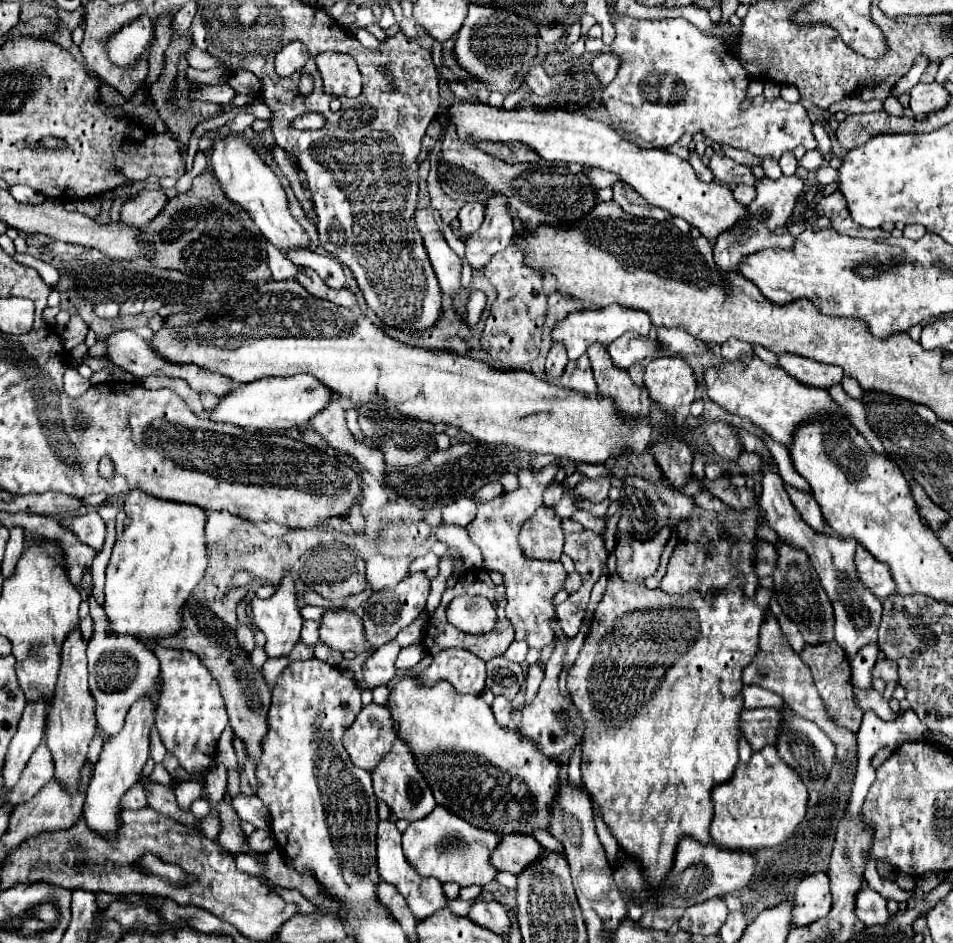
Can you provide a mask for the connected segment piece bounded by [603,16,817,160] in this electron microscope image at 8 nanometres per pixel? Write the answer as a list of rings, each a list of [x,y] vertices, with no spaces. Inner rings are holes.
[[[619,16],[613,18],[613,24],[617,28],[617,38],[611,44],[611,50],[621,58],[621,68],[615,80],[603,92],[603,102],[613,120],[613,128],[633,132],[655,148],[665,148],[669,144],[675,144],[685,132],[687,134],[703,132],[713,144],[747,150],[755,156],[761,158],[767,156],[773,160],[779,160],[783,152],[793,152],[797,146],[803,146],[805,150],[817,148],[817,140],[811,134],[811,120],[807,116],[807,110],[799,102],[789,104],[783,98],[775,98],[775,100],[765,100],[759,106],[751,102],[747,110],[741,110],[751,78],[747,76],[739,60],[733,54],[729,54],[729,50],[725,50],[727,46],[721,42],[721,38],[713,38],[699,32],[691,22],[683,18],[675,20],[667,18],[651,22],[651,20],[635,20]],[[663,76],[669,76],[673,82],[681,84],[683,94],[679,96],[671,94],[673,98],[669,98],[669,102],[665,96],[657,94],[657,78]]]

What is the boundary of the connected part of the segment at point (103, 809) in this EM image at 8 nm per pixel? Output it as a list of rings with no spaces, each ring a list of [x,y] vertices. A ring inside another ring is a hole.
[[[141,696],[131,706],[121,732],[111,736],[103,744],[99,760],[93,766],[93,776],[87,788],[87,800],[85,800],[83,814],[91,830],[105,834],[105,838],[113,838],[113,834],[117,834],[121,826],[119,800],[141,778],[141,770],[149,758],[149,734],[151,734],[151,728],[155,726],[155,716],[157,716],[157,704],[149,696]]]

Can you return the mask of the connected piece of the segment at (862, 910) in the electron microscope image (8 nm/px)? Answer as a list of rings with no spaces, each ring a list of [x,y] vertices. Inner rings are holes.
[[[863,886],[861,894],[857,894],[857,916],[867,926],[887,926],[891,922],[891,914],[887,910],[887,900],[875,890]]]

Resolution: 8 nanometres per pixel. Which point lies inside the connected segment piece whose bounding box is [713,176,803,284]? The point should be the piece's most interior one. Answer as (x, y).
(773, 207)

